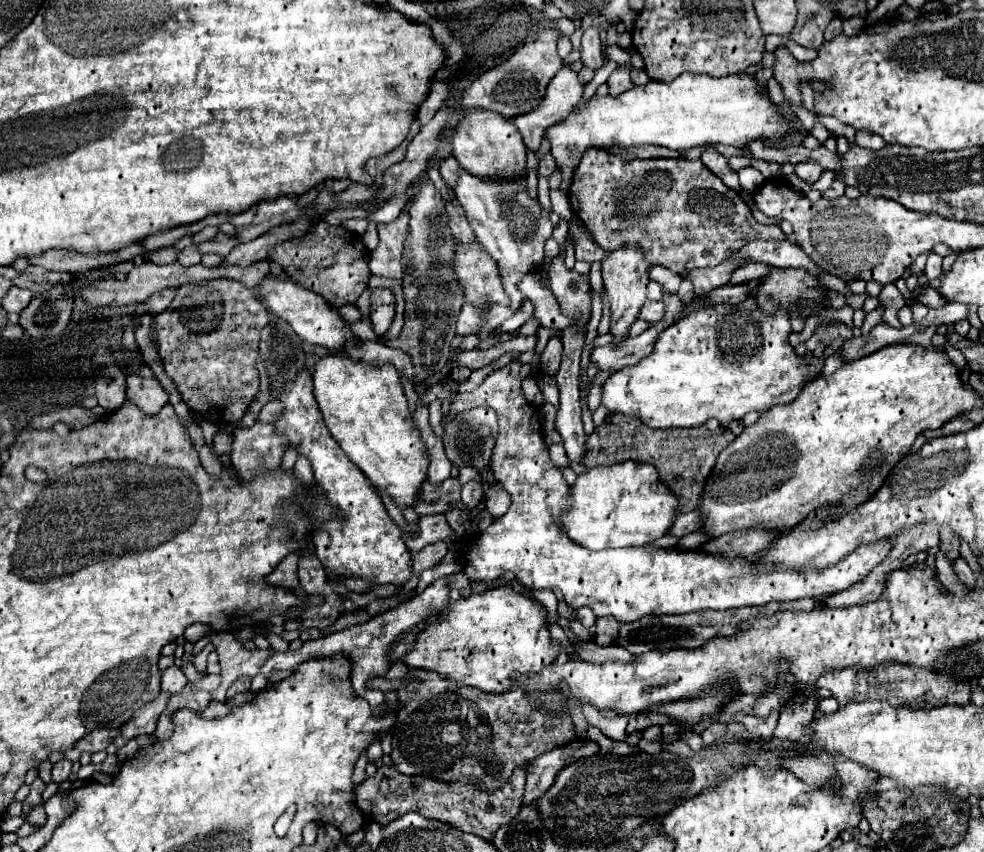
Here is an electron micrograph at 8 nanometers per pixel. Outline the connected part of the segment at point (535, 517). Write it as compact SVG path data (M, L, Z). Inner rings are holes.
M511 362L511 364L507 364L505 368L501 368L501 370L497 370L497 372L493 372L491 376L487 376L485 380L483 380L483 384L477 388L477 390L473 390L473 392L465 392L465 394L457 394L457 400L453 402L453 406L451 406L451 412L449 412L449 416L445 416L445 420L443 422L447 422L447 420L451 420L451 416L455 416L455 414L459 414L459 412L463 412L463 410L471 410L471 408L475 408L475 406L489 406L489 408L493 408L495 412L497 412L497 416L499 416L499 438L497 438L497 444L495 444L495 450L493 450L493 464L491 464L491 472L495 474L495 478L499 480L499 484L511 494L511 508L509 508L509 512L507 514L503 514L501 518L497 518L497 520L493 520L493 524L487 528L487 532L483 532L475 542L467 542L465 544L465 550L467 550L467 576L471 578L471 580L475 580L475 582L491 582L491 580L495 580L495 578L499 578L501 576L501 572L507 572L507 570L511 570L511 572L515 572L515 576L517 576L517 580L525 586L525 588L529 588L529 590L541 590L541 588L561 588L561 592L563 592L563 596L565 596L565 600L567 600L567 604L569 606L573 606L575 610L577 608L581 608L581 606L589 606L599 618L601 616L613 616L615 620L619 620L621 624L625 624L625 622L635 622L635 620L639 620L639 618L643 618L643 616L663 616L663 614L687 614L687 612L697 612L697 610L729 610L729 608L739 608L739 606L763 606L763 604L769 604L769 602L773 602L773 600L779 600L779 602L787 602L787 600L799 600L799 598L819 598L819 596L831 596L831 594L837 594L837 592L841 592L841 590L847 590L847 588L851 588L853 584L857 584L857 582L861 582L875 566L879 566L885 558L887 558L887 554L891 552L891 540L887 538L887 540L879 540L879 542L875 542L875 544L865 544L865 546L861 546L861 548L857 548L857 550L853 550L851 554L847 554L843 560L839 560L837 564L833 564L833 566L829 566L829 568L825 568L825 570L805 570L805 572L801 572L801 570L793 570L793 568L771 568L769 572L767 570L761 570L753 560L749 560L749 558L733 558L733 560L727 560L727 558L723 558L723 556L717 556L717 554L711 554L711 552L701 552L701 550L687 550L687 548L681 548L681 546L673 546L673 548L659 548L659 546L639 546L639 548L619 548L619 550L603 550L603 552L593 552L593 550L587 550L587 548L583 548L583 546L579 546L579 544L575 544L569 536L567 536L567 532L563 530L563 526L561 526L561 514L567 510L567 506L571 506L569 504L569 498L571 498L571 492L569 492L569 484L565 482L565 478L563 478L563 472L551 462L551 458L549 458L549 446L545 444L545 440L543 440L543 426L541 426L541 420L539 420L539 410L531 404L531 402L527 402L527 398L525 398L525 394L523 394L523 390L521 390L521 382L527 378L527 376L531 376L533 374L533 368L531 368L531 364L523 364L523 362Z

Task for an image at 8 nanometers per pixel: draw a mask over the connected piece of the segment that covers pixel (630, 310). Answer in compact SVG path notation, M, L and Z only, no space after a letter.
M631 246L613 250L601 264L603 264L603 284L607 290L609 302L611 302L611 330L609 332L615 336L613 344L617 346L619 342L625 340L631 324L637 320L641 306L645 304L645 298L647 298L645 288L649 282L649 278L647 278L649 264L643 258L643 254L639 252L639 248L631 248Z

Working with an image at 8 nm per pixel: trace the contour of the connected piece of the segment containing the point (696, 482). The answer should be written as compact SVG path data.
M609 414L601 426L595 426L595 432L587 438L587 456L583 460L585 466L601 466L601 464L617 464L625 460L653 464L659 470L659 476L667 482L671 492L679 498L679 512L691 512L701 504L703 484L709 478L717 456L735 440L729 428L707 430L705 426L697 428L667 428L655 430L647 428L639 418Z

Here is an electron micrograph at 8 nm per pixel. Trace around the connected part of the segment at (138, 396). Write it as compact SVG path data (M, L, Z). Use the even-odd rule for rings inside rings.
M137 374L127 378L127 398L145 414L157 414L169 400L167 392L155 378L141 378Z

